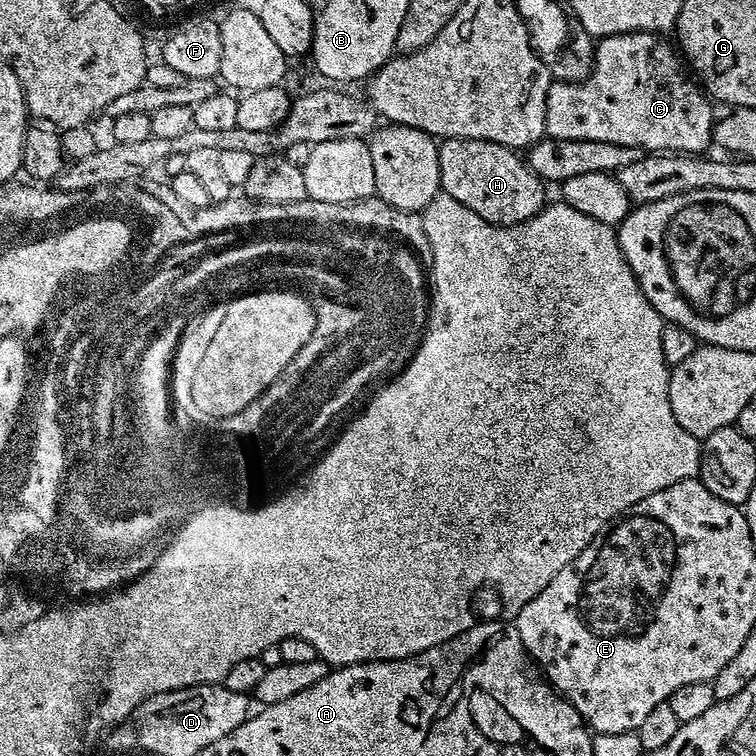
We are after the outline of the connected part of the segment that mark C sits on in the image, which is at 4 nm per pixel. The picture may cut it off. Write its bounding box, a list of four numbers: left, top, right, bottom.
[545,32,713,153]

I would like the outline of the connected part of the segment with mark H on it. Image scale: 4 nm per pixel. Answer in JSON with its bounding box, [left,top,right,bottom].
[438,140,546,224]

